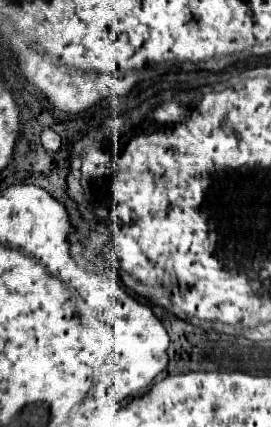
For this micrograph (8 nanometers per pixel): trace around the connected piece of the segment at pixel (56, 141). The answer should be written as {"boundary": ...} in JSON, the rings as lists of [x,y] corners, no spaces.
{"boundary":[[[44,128],[42,130],[42,146],[46,150],[56,152],[60,148],[60,134],[56,134],[52,128]]]}

